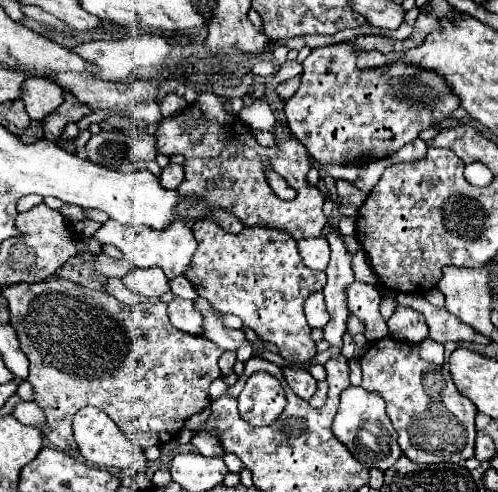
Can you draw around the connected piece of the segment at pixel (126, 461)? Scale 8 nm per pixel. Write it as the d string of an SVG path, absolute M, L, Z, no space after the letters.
M87 406L75 414L75 442L81 456L93 466L101 466L101 468L115 466L115 468L131 468L135 472L145 472L147 460L143 456L143 450L137 444L129 442L115 426L115 422L99 408Z

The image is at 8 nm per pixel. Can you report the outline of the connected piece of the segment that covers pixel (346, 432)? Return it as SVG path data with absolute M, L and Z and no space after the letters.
M349 386L341 394L341 404L333 422L335 438L347 446L347 450L365 466L365 468L391 468L401 456L401 448L397 444L397 432L385 414L385 400L375 392L367 392L361 386Z

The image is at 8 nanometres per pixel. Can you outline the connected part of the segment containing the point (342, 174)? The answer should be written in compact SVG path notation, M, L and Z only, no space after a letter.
M331 164L331 166L321 166L321 170L325 174L335 174L335 178L343 178L343 180L349 180L349 182L355 182L355 178L357 178L357 168L355 166Z

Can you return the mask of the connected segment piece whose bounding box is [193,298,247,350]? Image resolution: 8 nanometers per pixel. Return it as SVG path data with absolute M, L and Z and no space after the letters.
M197 298L193 304L195 304L195 310L203 316L201 336L207 336L207 340L215 342L223 350L237 350L241 344L247 344L245 334L241 330L231 330L225 324L221 324L219 312L215 312L211 304L207 304L207 300Z

